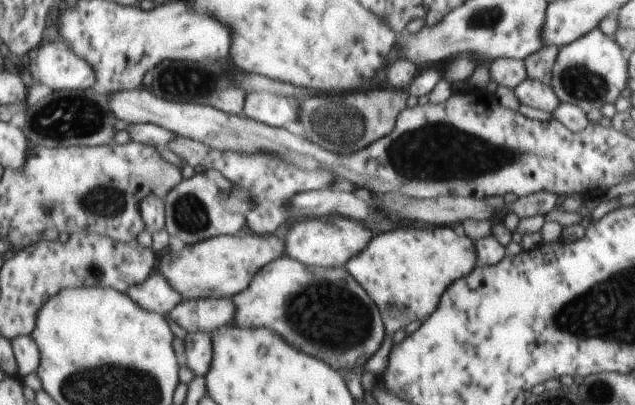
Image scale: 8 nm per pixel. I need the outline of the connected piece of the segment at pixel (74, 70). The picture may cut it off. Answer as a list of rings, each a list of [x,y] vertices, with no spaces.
[[[52,41],[43,43],[35,50],[36,56],[30,59],[28,71],[31,78],[38,84],[45,84],[51,89],[80,89],[96,87],[94,68],[88,64],[87,59],[80,58],[76,52],[72,52],[70,43]]]

